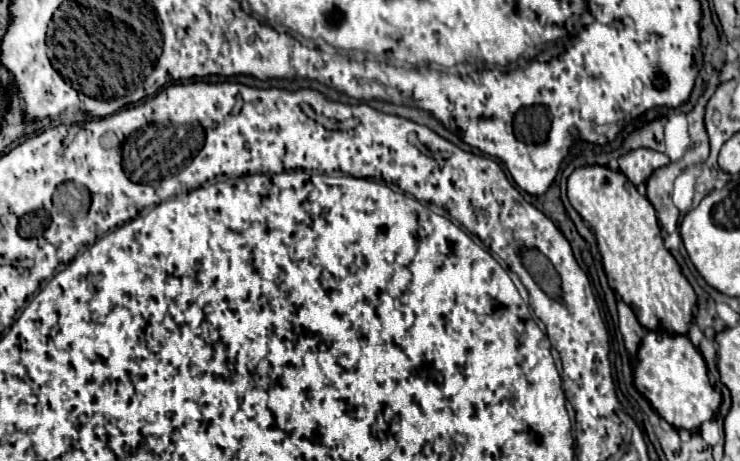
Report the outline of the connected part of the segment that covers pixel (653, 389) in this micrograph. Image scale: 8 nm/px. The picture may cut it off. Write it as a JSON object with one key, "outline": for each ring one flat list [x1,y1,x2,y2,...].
{"outline":[[663,330,647,332,637,352,635,388,653,404,667,424,679,430,697,432,703,422,711,420,723,404,721,392,709,384,707,366,701,352,685,336,669,336]]}

